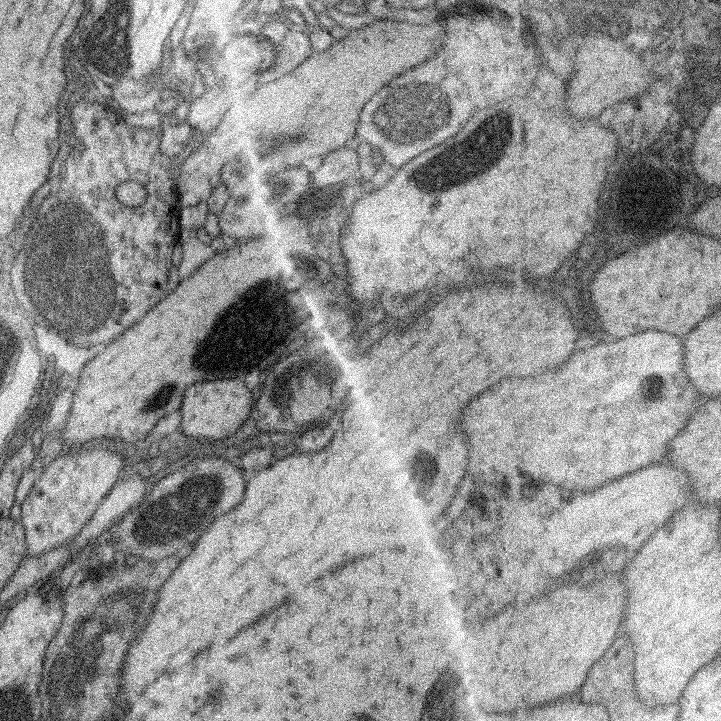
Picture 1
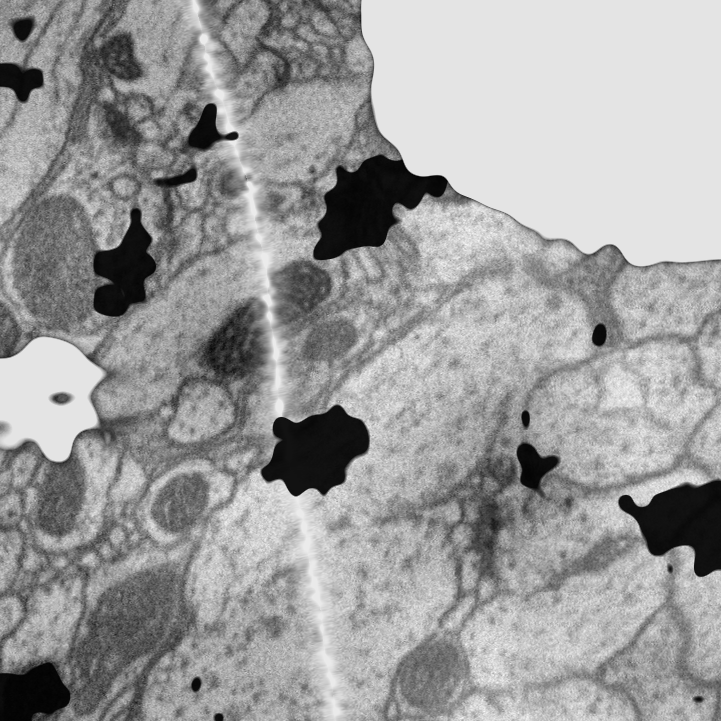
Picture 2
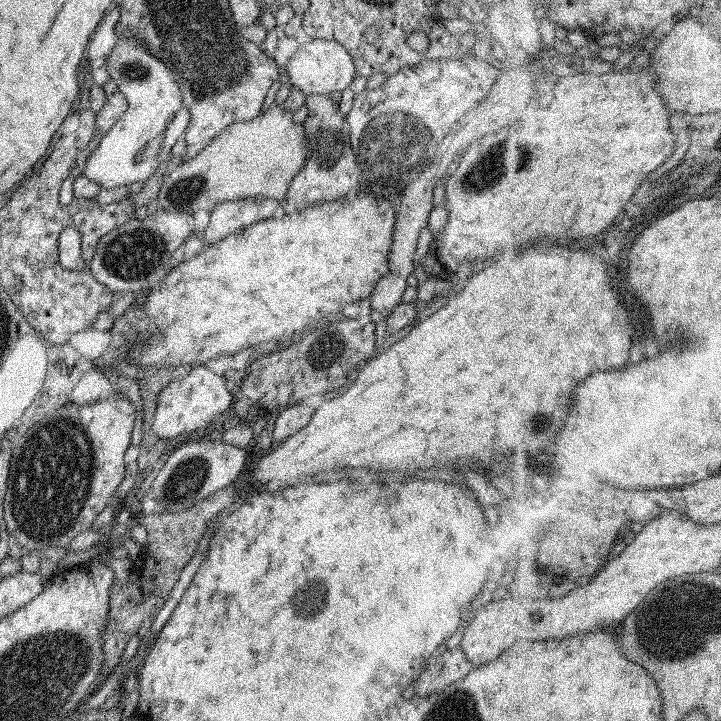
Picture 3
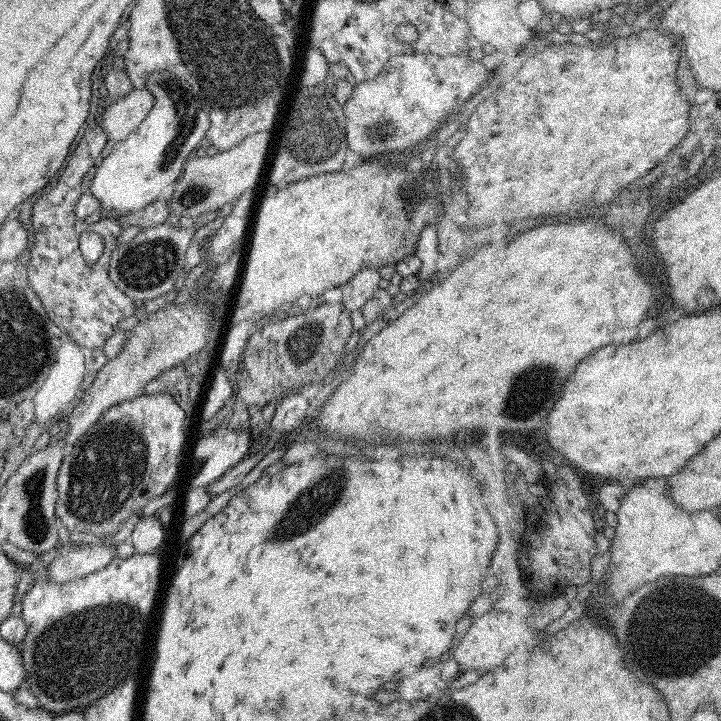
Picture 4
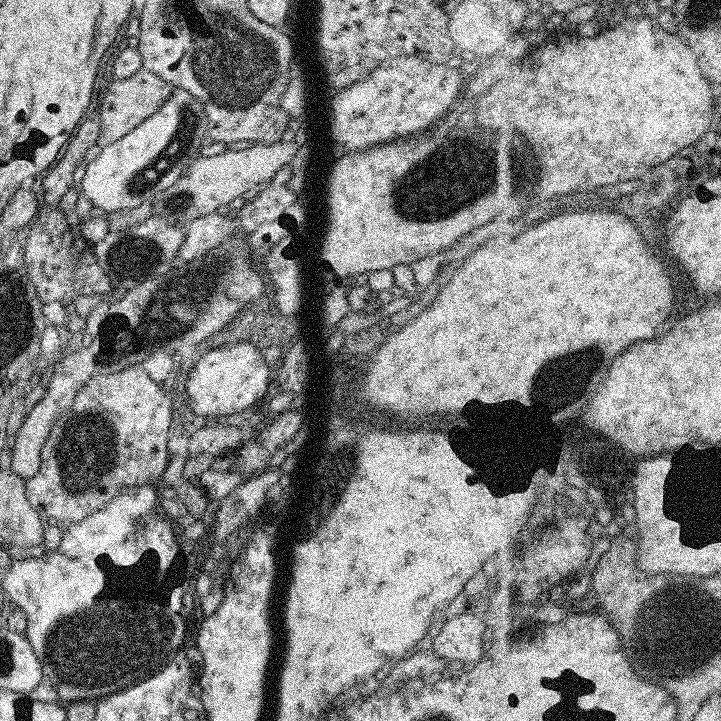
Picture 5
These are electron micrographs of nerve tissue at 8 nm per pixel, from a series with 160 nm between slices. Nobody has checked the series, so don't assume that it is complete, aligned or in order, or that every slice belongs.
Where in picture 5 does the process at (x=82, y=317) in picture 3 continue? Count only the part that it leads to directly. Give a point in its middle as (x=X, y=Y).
(x=62, y=263)

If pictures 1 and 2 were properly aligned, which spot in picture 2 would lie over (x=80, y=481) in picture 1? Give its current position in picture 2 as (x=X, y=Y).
(x=82, y=483)

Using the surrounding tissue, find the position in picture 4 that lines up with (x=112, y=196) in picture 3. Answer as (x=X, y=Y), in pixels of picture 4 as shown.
(x=139, y=203)

